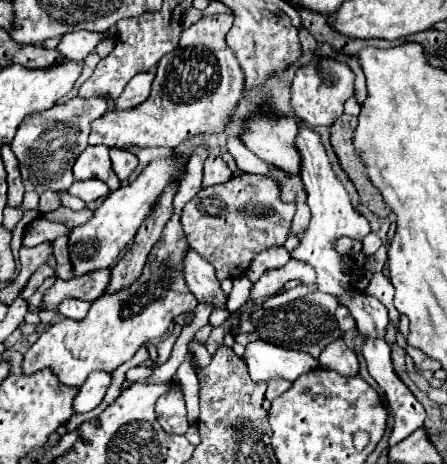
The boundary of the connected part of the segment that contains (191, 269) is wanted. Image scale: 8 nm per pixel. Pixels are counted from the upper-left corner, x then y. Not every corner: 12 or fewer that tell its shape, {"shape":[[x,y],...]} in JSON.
{"shape":[[191,247],[183,277],[197,301],[225,307],[213,267]]}

